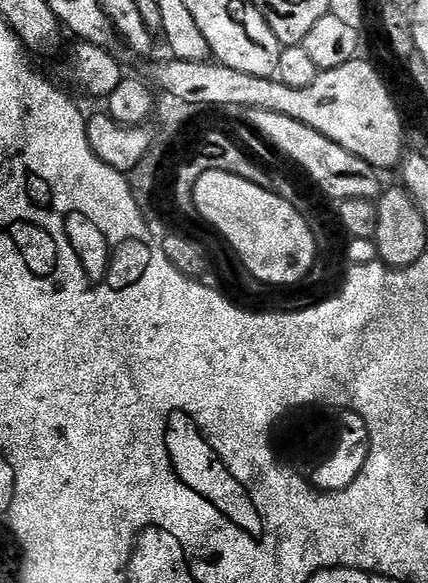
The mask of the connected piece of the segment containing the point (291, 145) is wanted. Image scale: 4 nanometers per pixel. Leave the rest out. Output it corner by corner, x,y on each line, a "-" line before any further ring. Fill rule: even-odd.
249,108
246,116
249,126
257,128
282,155
289,156
332,199
332,202
350,198
375,201
379,197
382,191
381,173
373,168
370,162
358,158
358,154
350,154
350,150
338,146
338,142
330,142
326,134
318,134
318,130
286,114

